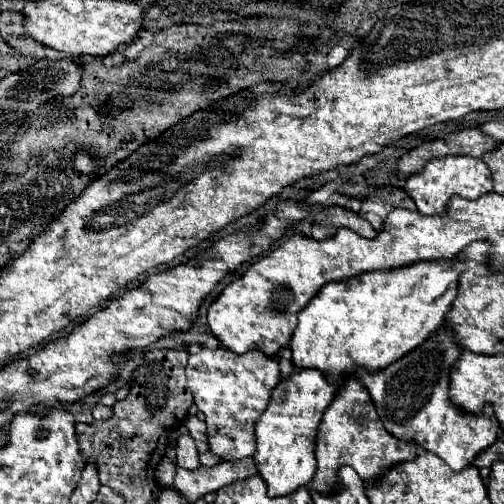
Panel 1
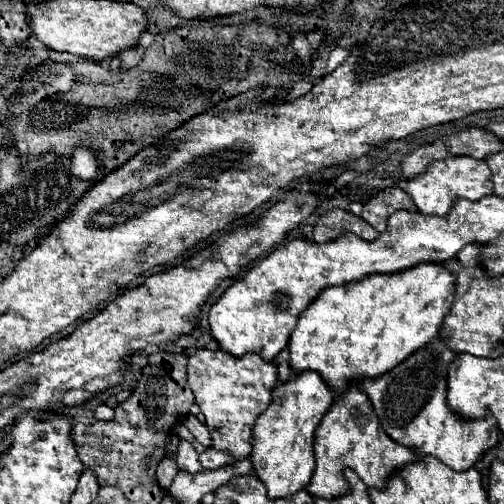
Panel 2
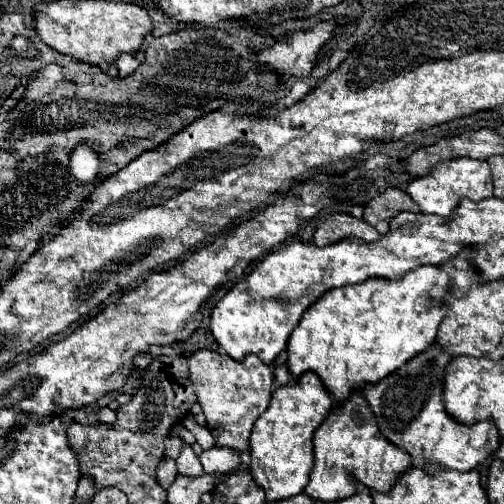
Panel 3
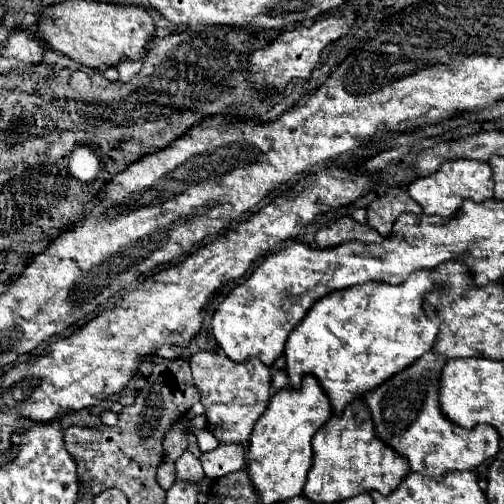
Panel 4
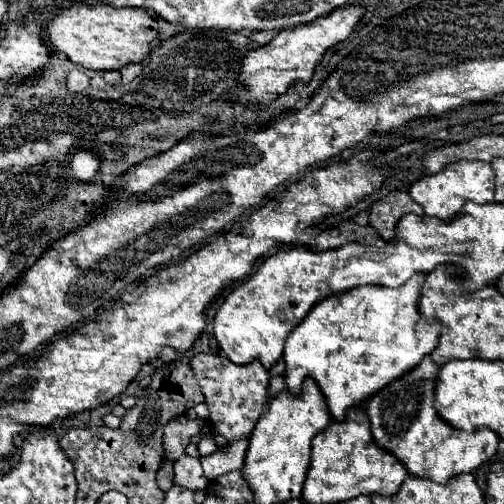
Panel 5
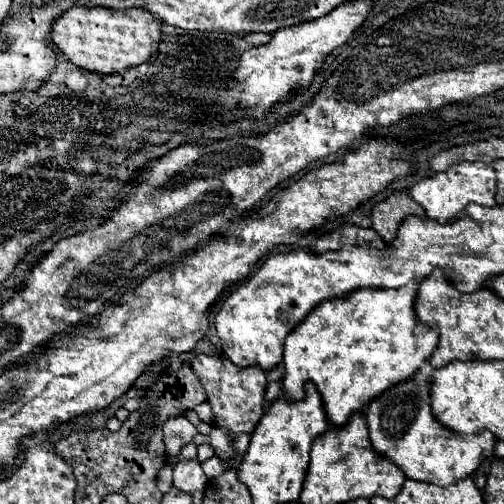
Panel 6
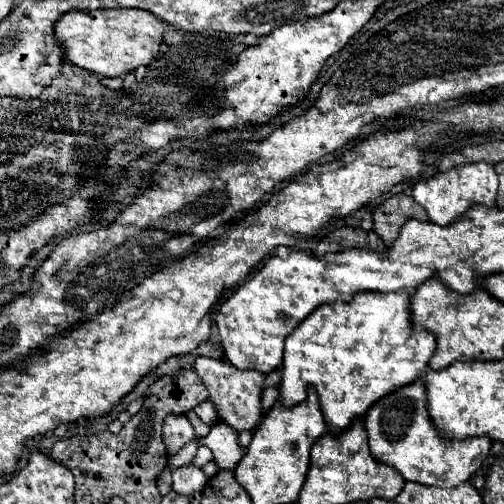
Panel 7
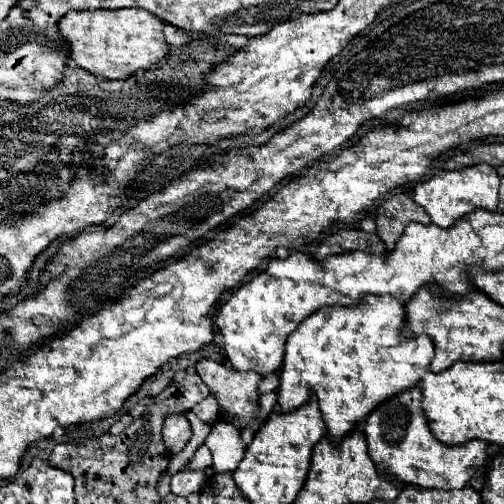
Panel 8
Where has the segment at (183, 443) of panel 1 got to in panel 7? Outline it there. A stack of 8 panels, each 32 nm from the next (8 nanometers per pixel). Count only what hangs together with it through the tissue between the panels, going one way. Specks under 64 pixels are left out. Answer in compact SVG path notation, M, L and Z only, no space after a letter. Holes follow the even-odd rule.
M184 464L176 468L172 474L172 490L178 494L186 494L186 496L200 492L206 482L208 478L204 476L202 468L196 464Z

